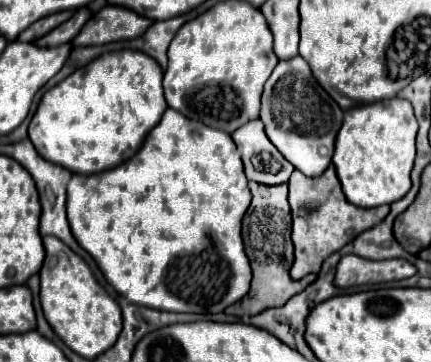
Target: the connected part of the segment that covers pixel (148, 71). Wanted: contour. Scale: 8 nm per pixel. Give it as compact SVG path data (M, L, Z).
M125 49L105 53L89 65L77 69L73 75L69 75L65 81L61 81L43 95L29 123L29 139L45 161L61 165L71 173L93 175L113 169L139 151L141 143L145 141L145 135L159 123L163 111L167 109L161 79L163 71L157 61L141 51Z

